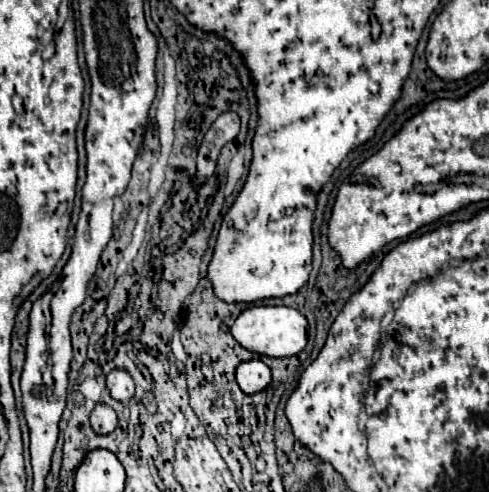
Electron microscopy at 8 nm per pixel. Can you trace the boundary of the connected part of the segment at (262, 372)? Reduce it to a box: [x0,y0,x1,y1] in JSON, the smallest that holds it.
[235,360,271,394]

